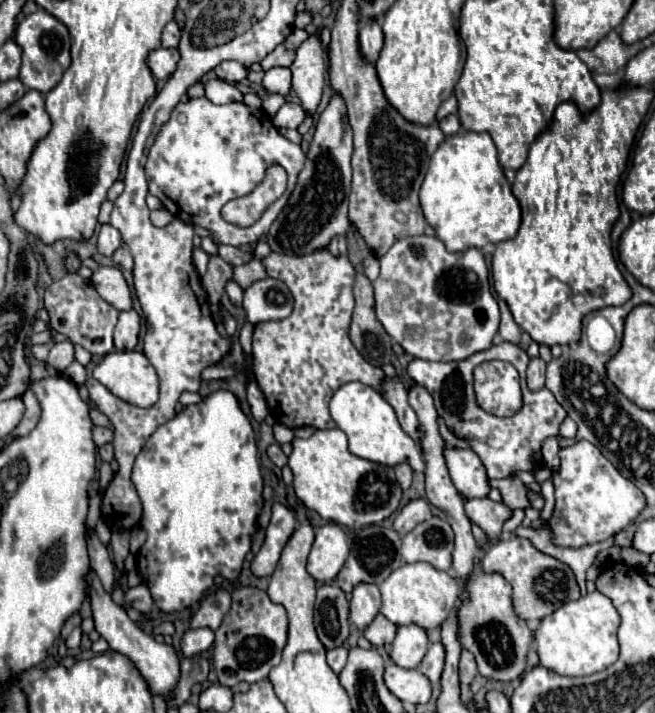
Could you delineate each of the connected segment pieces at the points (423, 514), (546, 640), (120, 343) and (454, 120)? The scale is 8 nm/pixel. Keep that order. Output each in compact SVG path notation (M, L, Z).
M411 500L409 504L405 504L399 512L399 516L395 518L393 522L393 528L403 536L407 532L411 532L417 524L429 520L433 514L431 514L431 508L427 504L427 500Z
M591 592L575 602L563 604L557 612L543 618L535 634L541 666L563 676L587 676L605 670L619 658L619 624L619 612L615 610L613 602L601 592Z
M135 310L121 312L119 322L115 326L115 348L117 350L133 350L139 342L139 314Z
M447 116L439 122L439 128L443 130L445 136L451 136L451 134L457 134L461 130L461 122L457 116Z

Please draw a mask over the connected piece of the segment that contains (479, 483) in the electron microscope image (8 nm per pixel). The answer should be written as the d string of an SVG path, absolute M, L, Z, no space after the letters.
M445 448L445 460L455 488L465 498L485 498L491 492L485 466L473 450Z

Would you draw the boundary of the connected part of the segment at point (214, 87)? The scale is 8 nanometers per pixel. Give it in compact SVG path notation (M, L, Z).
M209 80L205 84L205 96L213 104L229 104L229 102L243 102L243 94L237 90L237 86L225 82L225 80Z

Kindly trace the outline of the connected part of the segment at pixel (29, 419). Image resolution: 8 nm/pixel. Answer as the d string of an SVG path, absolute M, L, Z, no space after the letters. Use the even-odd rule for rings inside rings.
M27 390L23 394L23 402L25 402L25 414L23 414L23 420L19 422L19 426L5 438L7 442L15 440L15 438L21 438L21 436L27 436L35 426L37 426L37 420L41 416L41 406L39 406L39 400L37 396L33 394L33 390Z

